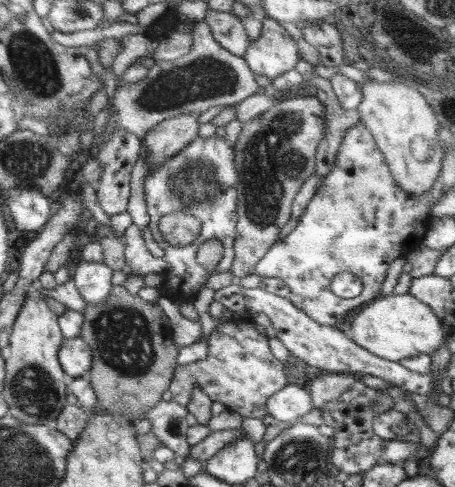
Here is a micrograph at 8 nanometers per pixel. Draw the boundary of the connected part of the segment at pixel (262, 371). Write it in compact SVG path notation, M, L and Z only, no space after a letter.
M231 320L218 323L207 338L208 355L198 362L175 366L169 384L172 400L186 407L193 388L199 386L213 401L222 402L242 417L262 419L267 414L268 398L292 380L287 366L273 356L268 340L269 334L256 331L254 324Z

